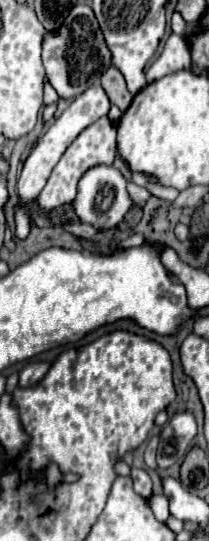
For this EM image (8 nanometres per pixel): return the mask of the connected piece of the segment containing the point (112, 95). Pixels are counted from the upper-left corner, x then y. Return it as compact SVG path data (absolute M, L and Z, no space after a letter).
M111 66L111 68L101 76L101 86L105 88L111 104L119 106L121 112L125 112L125 110L129 108L129 104L131 104L131 100L133 100L133 94L127 90L125 80L123 80L123 76L121 76L121 72L119 72L117 68Z

